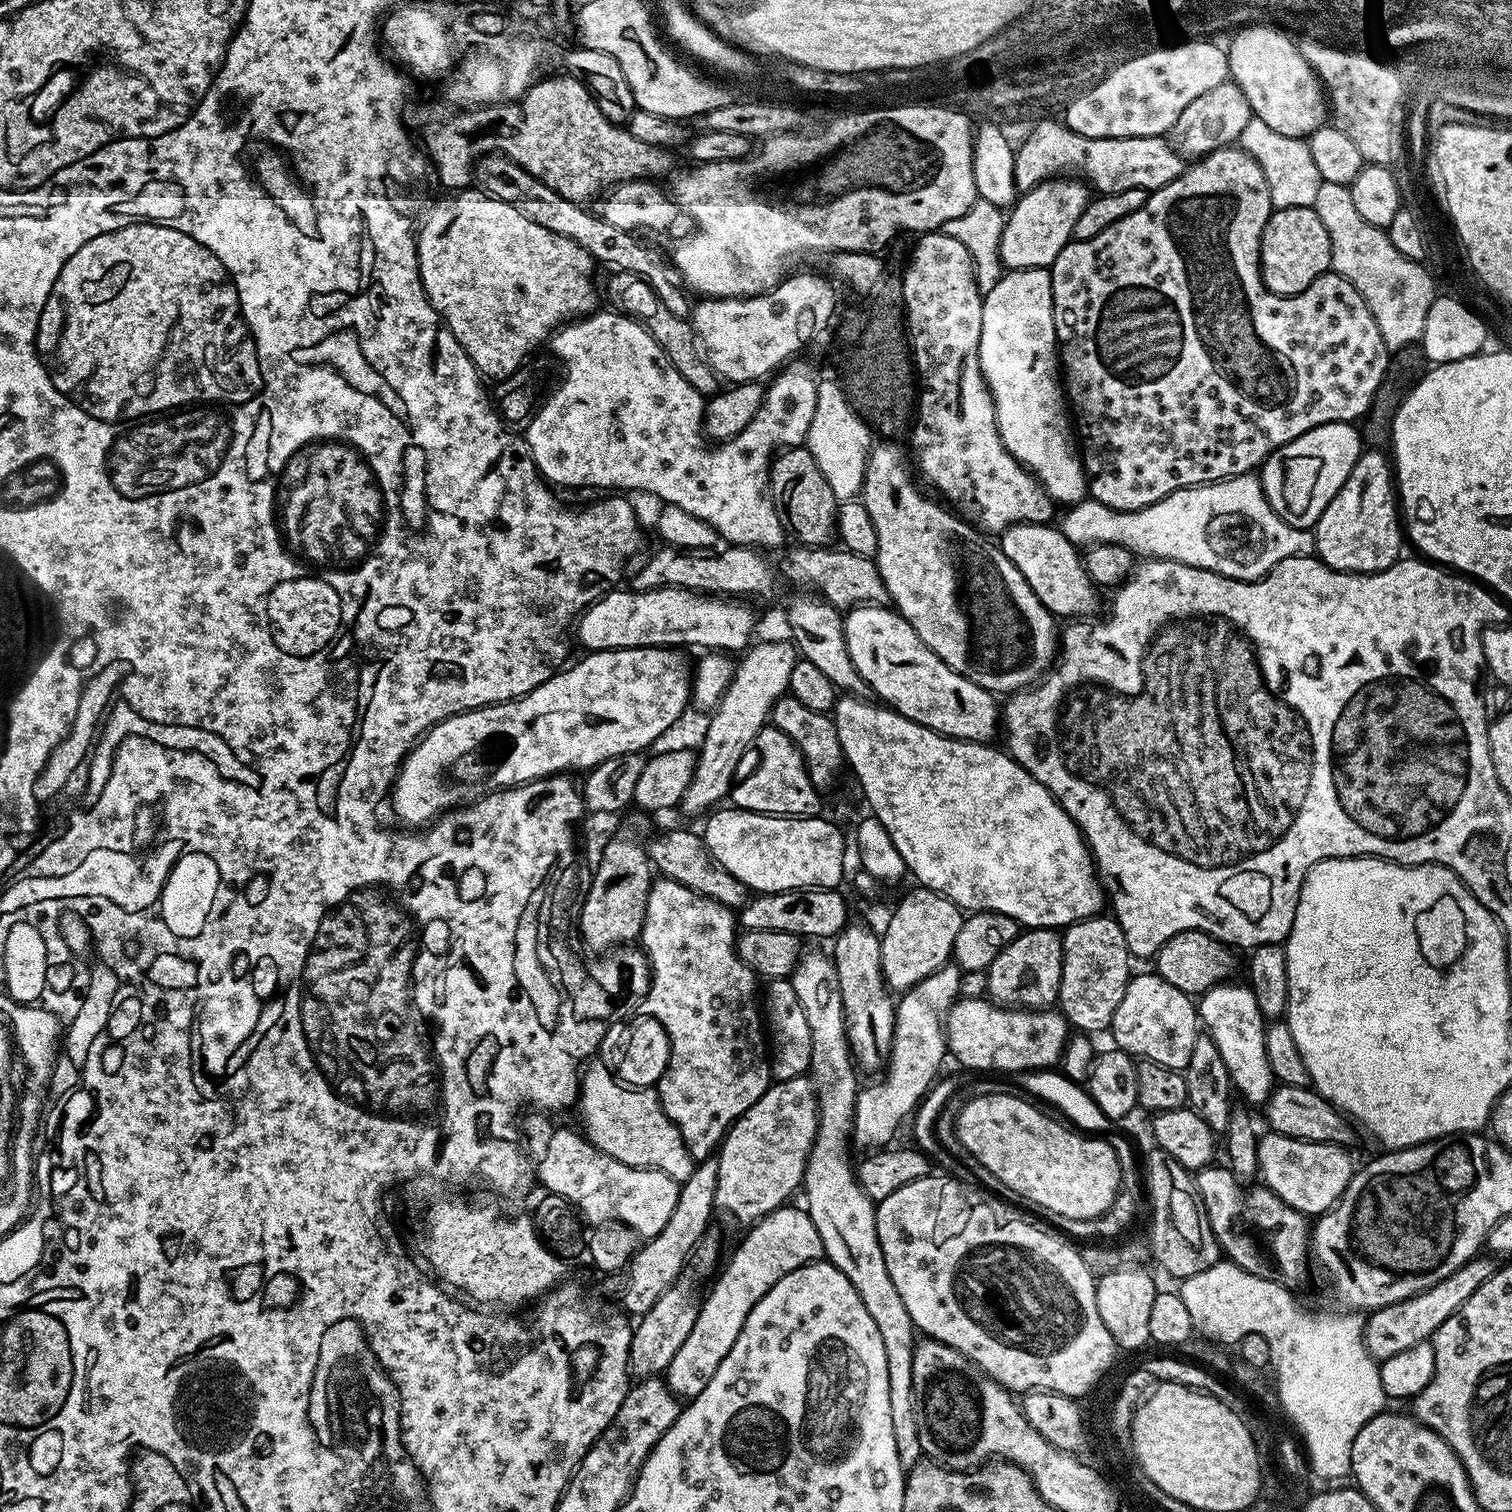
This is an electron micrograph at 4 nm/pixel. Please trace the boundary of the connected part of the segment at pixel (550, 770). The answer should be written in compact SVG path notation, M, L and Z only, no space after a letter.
M627 648L626 650L606 650L605 652L588 652L573 668L565 667L556 675L542 682L534 690L514 700L506 700L499 704L489 704L482 708L472 708L468 712L460 712L456 716L446 718L432 725L419 741L411 745L410 751L404 757L399 772L396 773L394 787L390 792L390 804L401 820L401 825L416 830L428 826L437 818L463 806L481 800L490 792L500 792L503 788L514 788L517 784L529 784L532 780L543 780L546 776L568 774L571 768L591 770L599 764L613 760L615 756L629 756L631 752L643 753L659 736L664 736L680 720L684 707L690 704L690 664L684 661L685 653L675 648Z

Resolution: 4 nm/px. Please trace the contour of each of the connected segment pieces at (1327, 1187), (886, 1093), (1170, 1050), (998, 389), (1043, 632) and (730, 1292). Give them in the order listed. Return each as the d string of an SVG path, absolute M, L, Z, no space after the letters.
M1268 1130L1257 1139L1258 1176L1263 1187L1269 1188L1286 1206L1309 1218L1319 1218L1340 1203L1347 1184L1352 1181L1354 1165L1348 1157L1349 1149L1339 1144L1319 1144L1299 1140Z
M949 962L901 995L904 997L896 1004L892 1053L879 1077L881 1080L865 1088L863 1085L856 1093L856 1113L852 1123L855 1147L857 1144L860 1148L868 1148L864 1150L880 1150L891 1145L892 1135L899 1130L900 1123L915 1113L920 1101L941 1075L940 1067L946 1057L946 1013L960 996L961 975L959 965Z
M1148 970L1141 976L1133 975L1126 986L1126 994L1122 994L1122 1002L1118 1002L1118 1010L1114 1010L1114 1018L1110 1035L1117 1049L1127 1052L1133 1058L1149 1060L1167 1068L1183 1070L1190 1062L1190 1054L1198 1033L1198 1008L1193 997L1182 994L1175 986L1170 986L1155 971Z
M1018 268L1005 271L994 290L983 295L980 369L996 404L996 425L1008 453L1039 480L1057 505L1071 506L1085 499L1088 480L1080 459L1074 424L1062 383L1058 345L1054 330L1052 274L1048 268Z
M880 442L880 445L877 443L875 447L871 449L865 466L862 491L862 502L866 506L866 510L872 518L876 533L878 534L878 550L876 551L874 559L895 611L899 612L901 616L904 616L906 622L910 622L910 626L914 626L918 638L922 638L922 642L926 642L926 646L930 650L934 650L934 654L938 654L938 658L942 658L942 662L946 666L950 666L950 670L962 674L970 682L974 682L978 686L985 688L987 692L993 694L1001 694L1000 692L1004 692L1003 694L1011 694L1035 685L1037 681L1051 669L1058 655L1057 621L1054 619L1052 613L1049 612L1047 606L1038 598L1038 594L1034 594L1034 590L1030 590L1030 586L1026 582L1026 578L1022 578L1018 566L1014 566L1014 562L1010 562L1010 558L1006 558L1006 554L1001 550L999 543L992 541L991 544L991 542L988 541L991 539L989 539L983 531L977 530L973 525L969 524L967 520L961 518L959 515L953 514L943 503L940 503L940 505L935 504L932 500L927 500L927 498L916 489L916 484L912 481L911 474L904 469L904 456L900 453L900 446L901 445L896 442Z
M792 1207L776 1208L751 1225L745 1231L748 1233L744 1241L729 1258L728 1265L726 1260L711 1281L712 1289L705 1300L703 1297L690 1335L686 1337L686 1342L682 1342L682 1350L674 1354L674 1362L670 1362L666 1373L666 1383L673 1396L691 1398L702 1394L710 1378L714 1378L714 1373L718 1371L722 1358L730 1354L730 1346L738 1342L738 1334L742 1334L742 1326L758 1301L786 1274L825 1259L822 1238L814 1222L803 1207Z

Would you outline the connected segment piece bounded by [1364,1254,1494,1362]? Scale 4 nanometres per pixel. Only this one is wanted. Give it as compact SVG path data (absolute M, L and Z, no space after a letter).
M1477 1254L1467 1260L1461 1268L1454 1270L1434 1286L1422 1290L1417 1296L1375 1309L1364 1322L1364 1345L1369 1356L1381 1362L1410 1350L1419 1343L1431 1341L1438 1326L1442 1326L1446 1318L1458 1312L1466 1302L1466 1298L1470 1298L1470 1294L1474 1294L1474 1290L1478 1290L1478 1286L1482 1286L1482 1282L1486 1282L1486 1278L1492 1276L1494 1271L1492 1261L1494 1260L1491 1255Z

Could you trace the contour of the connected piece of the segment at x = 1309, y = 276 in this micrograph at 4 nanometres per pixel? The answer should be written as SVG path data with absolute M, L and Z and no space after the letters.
M1315 207L1310 208L1277 208L1268 217L1264 233L1260 239L1260 275L1264 277L1264 285L1275 296L1296 296L1310 282L1329 271L1332 263L1332 243L1326 234L1326 226L1322 226L1322 218L1318 218Z

